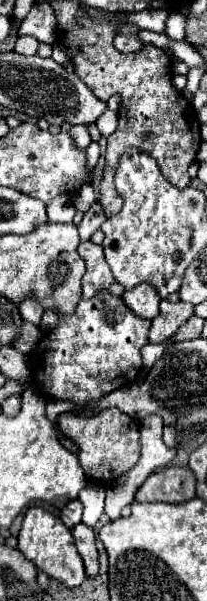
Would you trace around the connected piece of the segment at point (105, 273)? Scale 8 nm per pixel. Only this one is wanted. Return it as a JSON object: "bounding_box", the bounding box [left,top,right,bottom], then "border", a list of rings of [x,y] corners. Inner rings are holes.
{"bounding_box":[79,241,125,297],"border":[[[83,241],[79,245],[79,255],[87,263],[87,273],[83,277],[83,297],[91,297],[99,291],[111,291],[113,295],[123,295],[125,289],[115,281],[109,265],[105,261],[101,245]]]}

